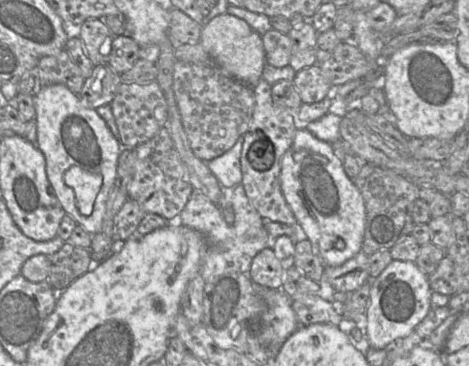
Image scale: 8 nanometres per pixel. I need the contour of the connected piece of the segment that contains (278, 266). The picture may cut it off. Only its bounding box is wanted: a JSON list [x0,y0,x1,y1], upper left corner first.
[248,247,292,288]

